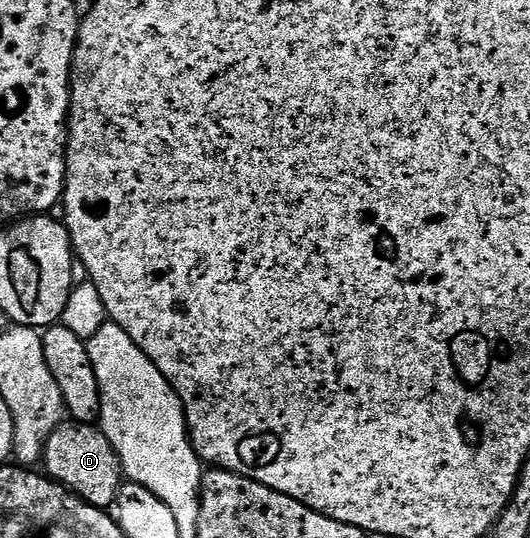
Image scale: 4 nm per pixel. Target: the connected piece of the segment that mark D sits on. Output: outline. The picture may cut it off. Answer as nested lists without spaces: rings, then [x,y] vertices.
[[[63,421],[51,433],[45,446],[43,467],[48,478],[72,491],[84,503],[109,509],[116,504],[123,486],[121,462],[100,426]]]

